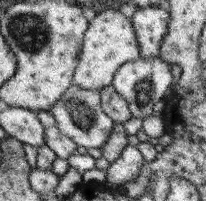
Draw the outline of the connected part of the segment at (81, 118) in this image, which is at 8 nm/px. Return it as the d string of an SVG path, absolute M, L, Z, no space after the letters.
M76 84L70 85L66 92L63 92L63 95L51 106L50 111L56 119L58 128L77 145L87 149L101 149L115 124L101 107L101 91L85 89Z

